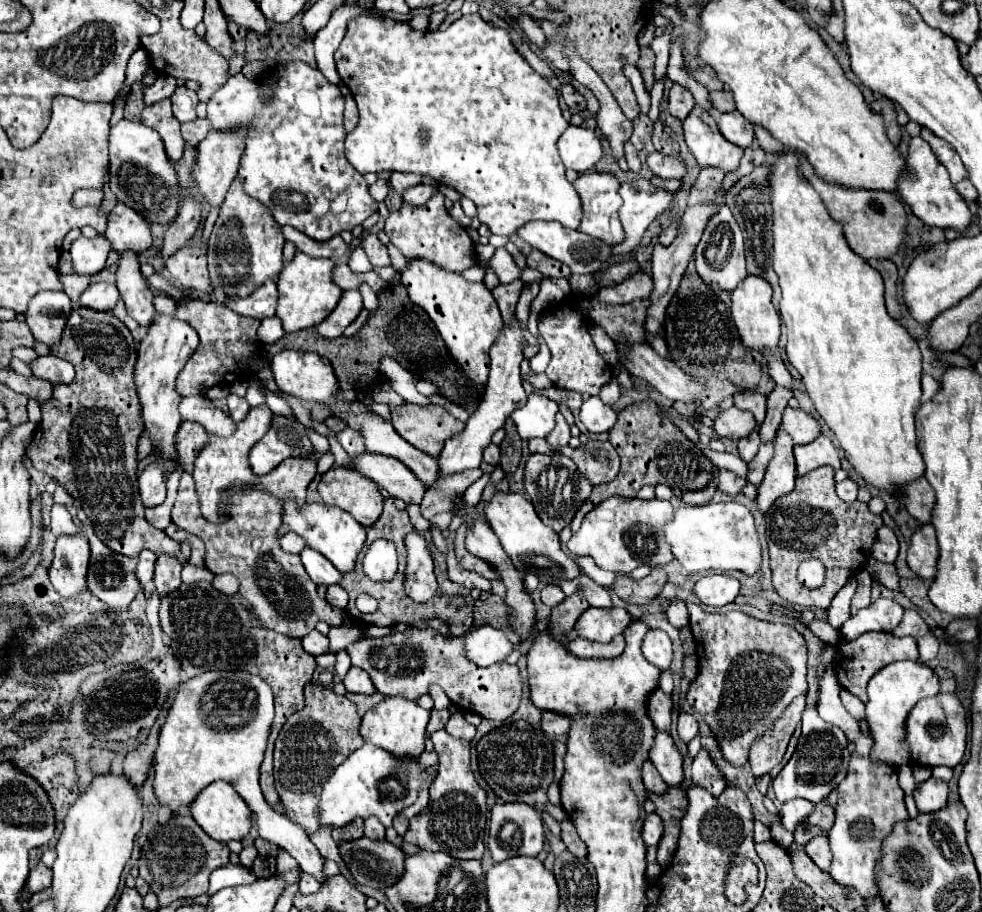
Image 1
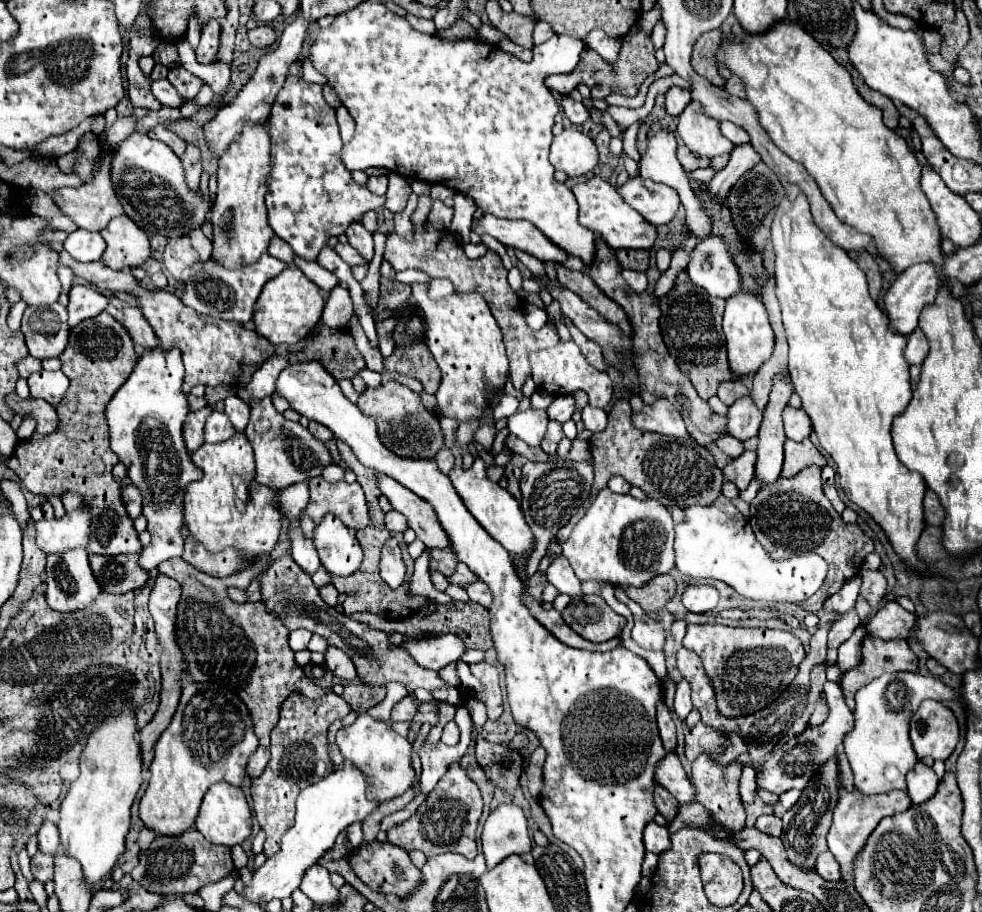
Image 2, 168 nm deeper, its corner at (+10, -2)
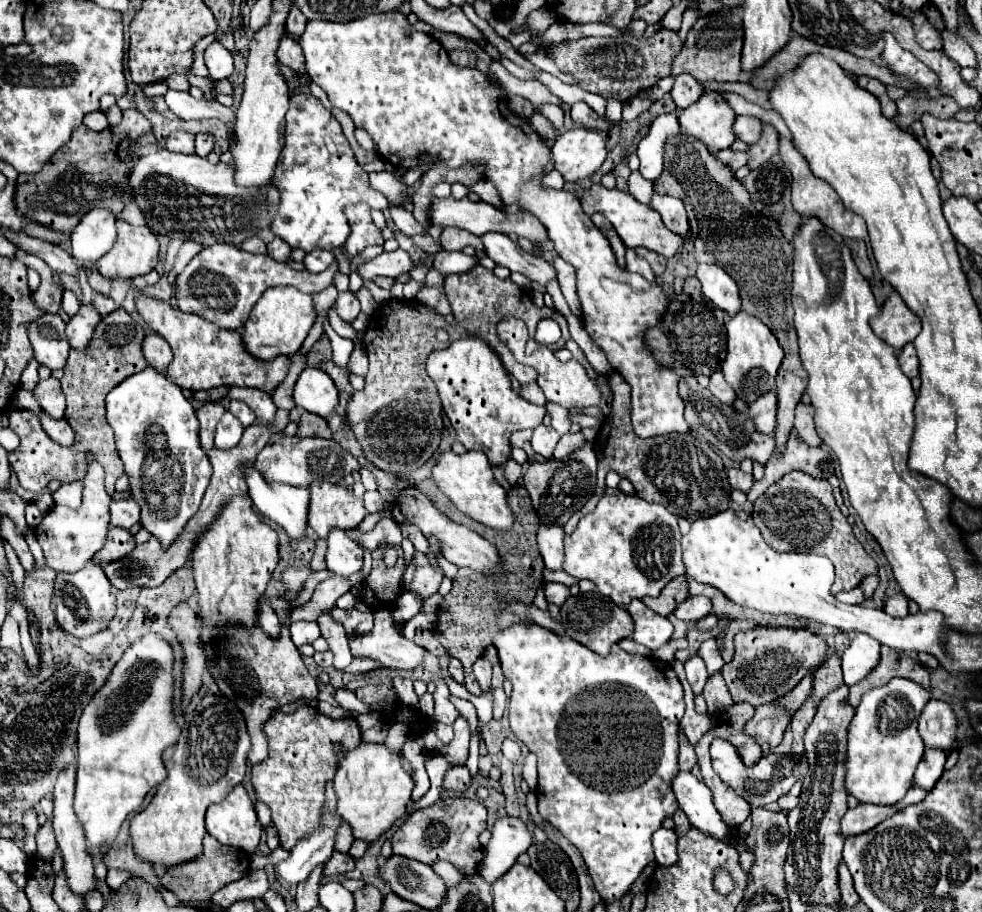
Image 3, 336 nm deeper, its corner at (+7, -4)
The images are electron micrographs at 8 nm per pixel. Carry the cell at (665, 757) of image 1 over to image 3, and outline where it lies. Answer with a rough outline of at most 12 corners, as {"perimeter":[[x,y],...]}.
{"perimeter":[[691,772],[673,778],[679,808],[691,826],[713,838],[731,828],[709,788]]}

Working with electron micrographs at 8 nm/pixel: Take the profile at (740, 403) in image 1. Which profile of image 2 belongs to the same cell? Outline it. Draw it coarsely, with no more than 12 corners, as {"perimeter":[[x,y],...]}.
{"perimeter":[[742,380],[720,382],[718,398],[728,406],[746,394]]}

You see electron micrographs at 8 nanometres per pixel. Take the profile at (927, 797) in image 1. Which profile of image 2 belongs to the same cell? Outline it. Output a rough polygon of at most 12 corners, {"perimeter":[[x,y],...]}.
{"perimeter":[[918,762],[906,776],[914,804],[934,796],[938,776]]}

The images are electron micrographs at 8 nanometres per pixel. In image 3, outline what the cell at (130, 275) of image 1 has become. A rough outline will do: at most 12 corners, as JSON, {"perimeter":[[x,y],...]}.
{"perimeter":[[155,332],[145,336],[143,354],[155,370],[167,370],[171,348]]}

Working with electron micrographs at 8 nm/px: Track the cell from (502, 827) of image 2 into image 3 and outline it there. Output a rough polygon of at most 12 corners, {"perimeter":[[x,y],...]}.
{"perimeter":[[499,818],[478,872],[495,882],[532,844],[521,818]]}

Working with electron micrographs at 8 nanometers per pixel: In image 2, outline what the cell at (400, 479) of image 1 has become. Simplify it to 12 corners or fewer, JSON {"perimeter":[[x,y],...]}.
{"perimeter":[[388,476],[378,486],[428,548],[450,550],[434,508]]}

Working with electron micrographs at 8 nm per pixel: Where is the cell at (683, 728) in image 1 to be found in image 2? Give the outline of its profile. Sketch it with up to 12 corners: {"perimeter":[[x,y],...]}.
{"perimeter":[[688,680],[678,682],[674,706],[680,718],[692,710]]}

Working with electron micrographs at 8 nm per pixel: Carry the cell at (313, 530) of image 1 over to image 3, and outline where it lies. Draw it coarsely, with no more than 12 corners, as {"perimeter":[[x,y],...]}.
{"perimeter":[[341,528],[327,536],[327,568],[351,576],[363,550]]}

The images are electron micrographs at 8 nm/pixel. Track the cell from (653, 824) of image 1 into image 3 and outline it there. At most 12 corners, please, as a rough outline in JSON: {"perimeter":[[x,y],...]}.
{"perimeter":[[667,828],[653,834],[655,860],[677,862],[677,834]]}

